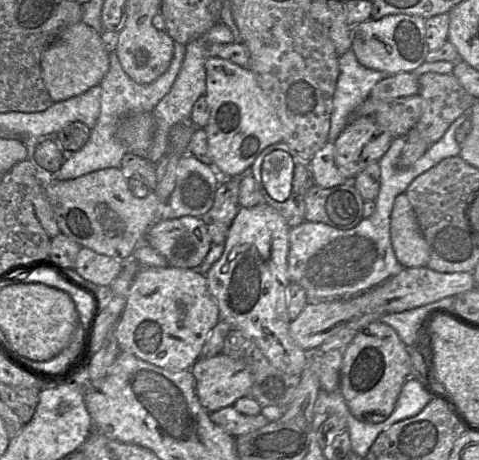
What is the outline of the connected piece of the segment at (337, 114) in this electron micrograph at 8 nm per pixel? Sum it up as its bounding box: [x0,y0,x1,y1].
[329,50,390,142]

